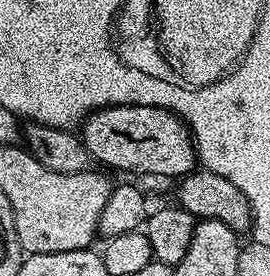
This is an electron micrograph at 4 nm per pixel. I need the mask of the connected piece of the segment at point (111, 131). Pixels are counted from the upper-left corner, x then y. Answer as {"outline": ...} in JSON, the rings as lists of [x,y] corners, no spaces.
{"outline":[[[113,105],[97,109],[81,122],[80,136],[95,162],[99,166],[107,165],[102,166],[107,170],[181,179],[196,168],[194,135],[185,121],[169,109],[139,105]]]}

